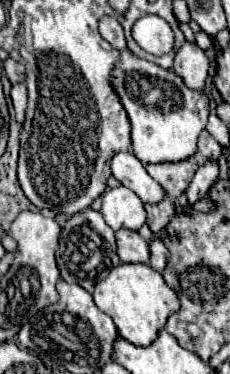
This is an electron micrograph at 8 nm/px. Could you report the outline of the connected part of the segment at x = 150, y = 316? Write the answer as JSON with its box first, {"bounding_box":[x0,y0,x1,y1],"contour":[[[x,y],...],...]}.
{"bounding_box":[93,263,179,347],"contour":[[[141,263],[117,265],[103,281],[95,285],[93,299],[95,305],[113,319],[119,337],[141,347],[153,343],[157,333],[165,327],[167,317],[179,309],[179,299],[175,291],[163,281],[161,273],[157,273],[151,265]]]}

